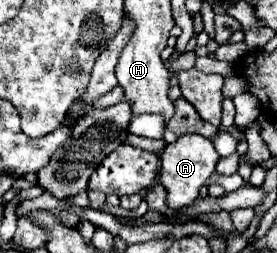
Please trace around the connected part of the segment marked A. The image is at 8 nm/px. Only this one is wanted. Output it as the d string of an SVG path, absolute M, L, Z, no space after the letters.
M198 134L180 136L174 144L168 144L160 154L160 184L166 188L166 204L168 208L182 208L198 198L198 190L206 184L210 174L214 172L220 154L214 144Z

